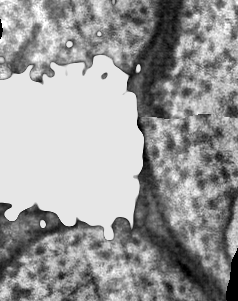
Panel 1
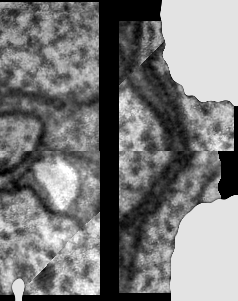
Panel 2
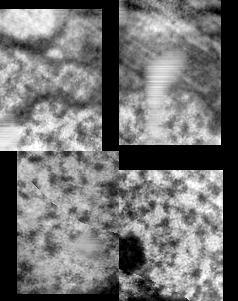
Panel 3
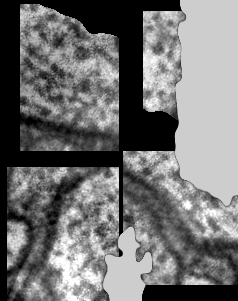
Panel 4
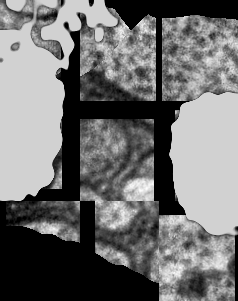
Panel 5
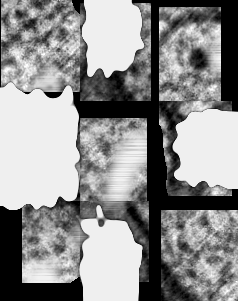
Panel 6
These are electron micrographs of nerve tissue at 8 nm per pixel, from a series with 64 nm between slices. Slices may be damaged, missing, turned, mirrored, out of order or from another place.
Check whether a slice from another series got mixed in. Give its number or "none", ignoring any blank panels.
3

